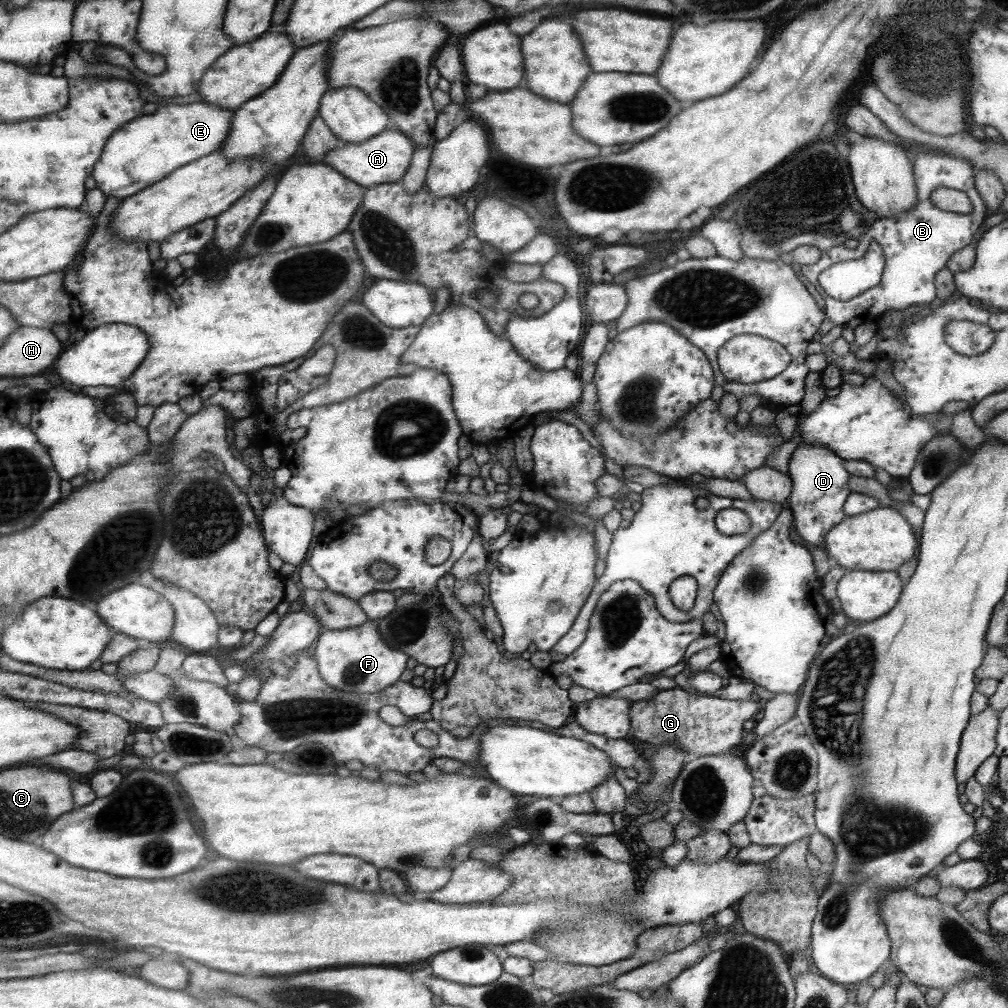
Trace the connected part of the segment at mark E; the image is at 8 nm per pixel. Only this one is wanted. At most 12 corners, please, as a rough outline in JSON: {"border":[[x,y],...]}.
{"border":[[161,106],[115,131],[92,177],[126,199],[217,151],[234,112]]}

